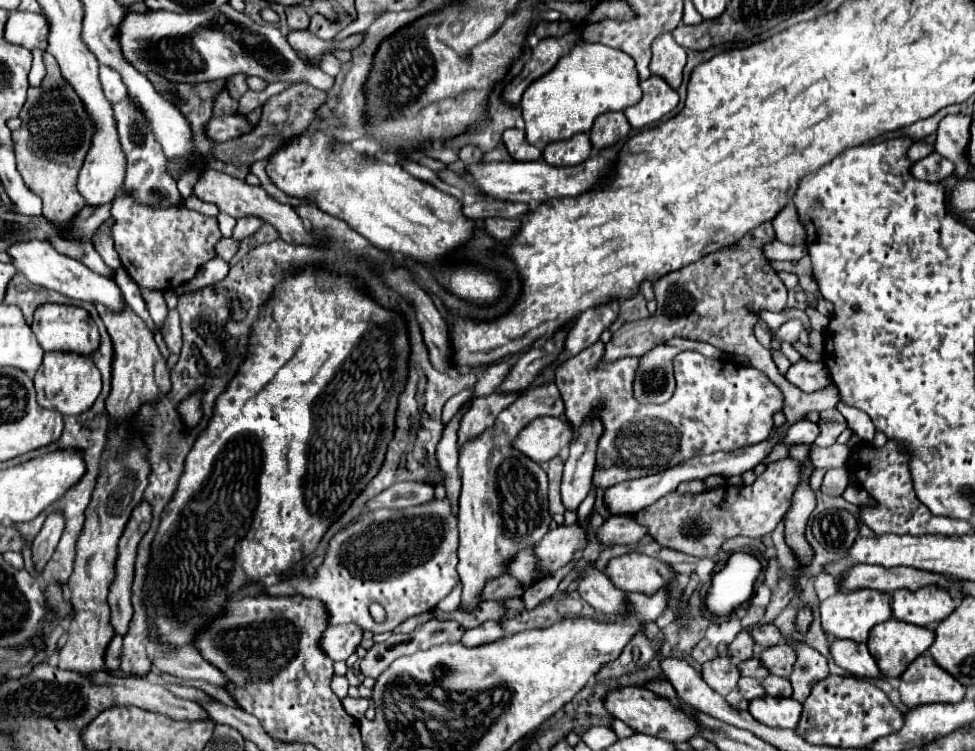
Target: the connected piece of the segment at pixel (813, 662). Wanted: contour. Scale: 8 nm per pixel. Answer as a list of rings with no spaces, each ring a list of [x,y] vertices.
[[[792,644],[794,652],[798,652],[798,660],[794,664],[794,672],[790,676],[794,694],[792,698],[804,702],[812,690],[812,686],[828,676],[828,662],[826,658],[806,644]]]

